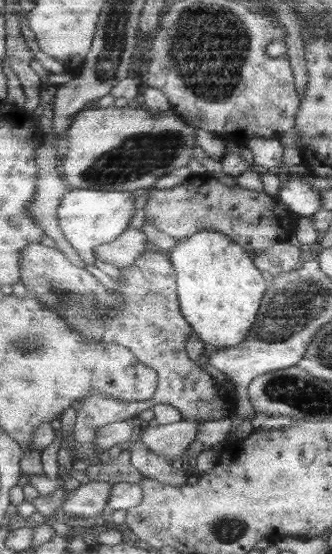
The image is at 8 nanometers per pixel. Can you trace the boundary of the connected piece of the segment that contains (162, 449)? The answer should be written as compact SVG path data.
M184 419L177 424L165 424L157 427L145 427L140 435L142 441L159 456L165 457L167 460L173 461L183 457L186 461L188 450L197 440L199 429L201 429L201 421Z

